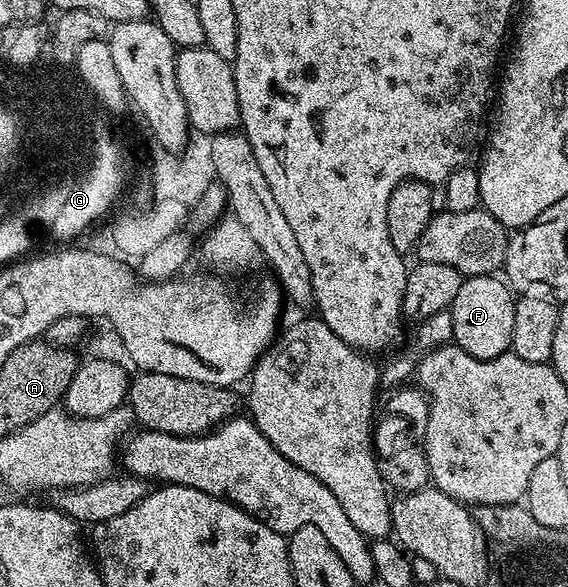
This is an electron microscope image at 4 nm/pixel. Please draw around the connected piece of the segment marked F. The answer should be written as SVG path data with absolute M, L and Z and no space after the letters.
M472 275L463 278L460 293L456 293L449 309L454 328L453 342L464 353L477 359L500 357L510 351L514 300L511 288L494 275Z

